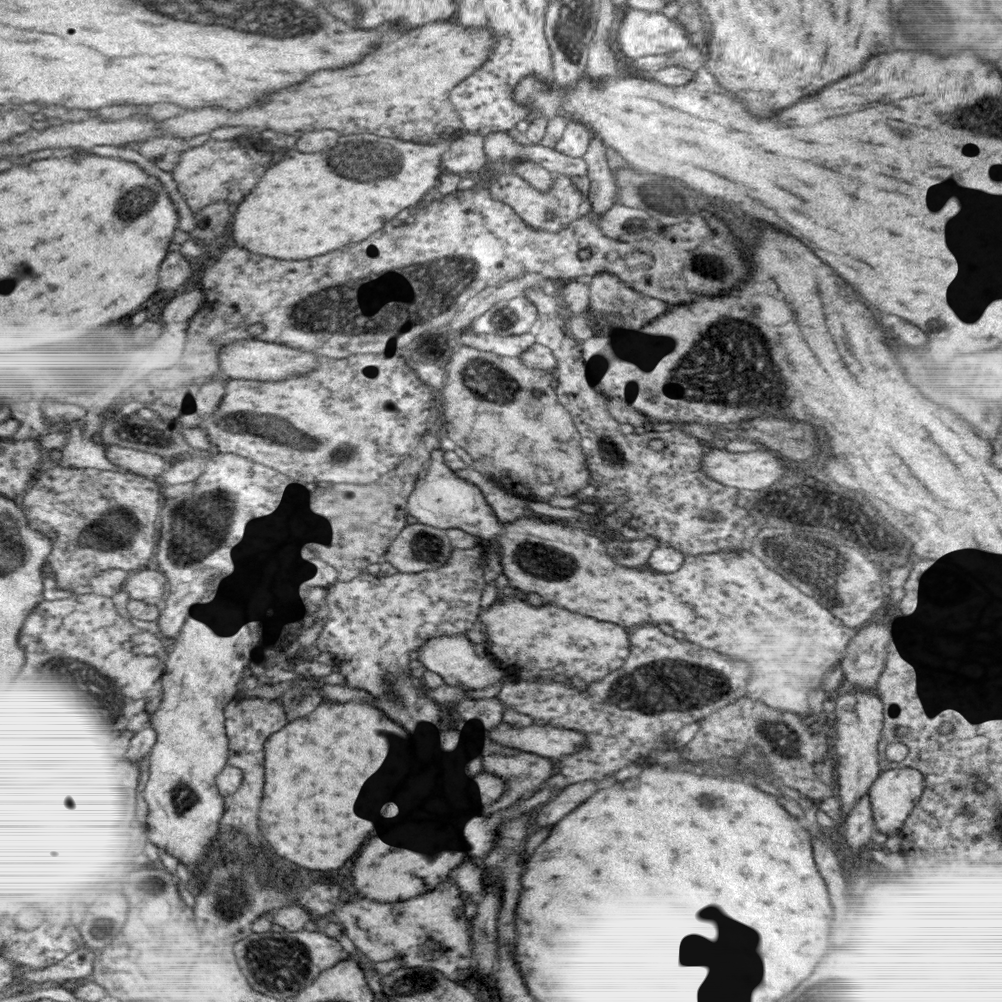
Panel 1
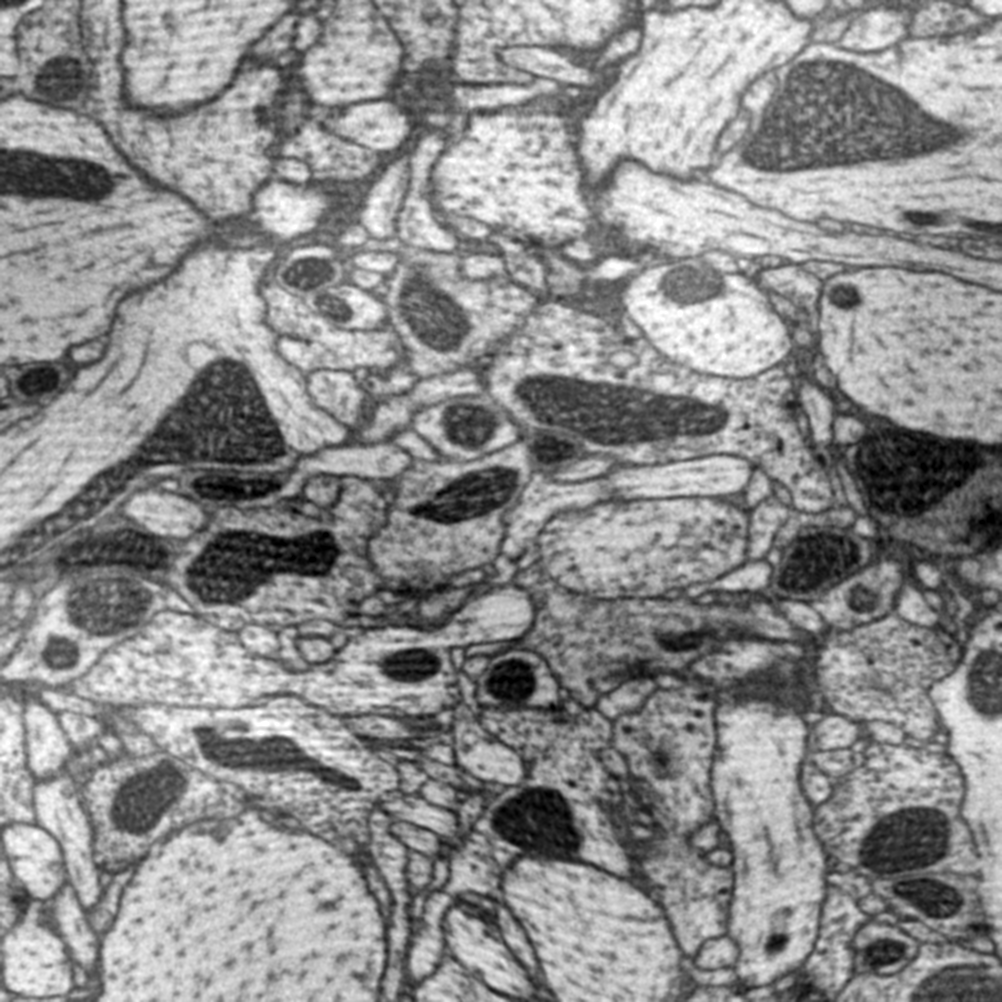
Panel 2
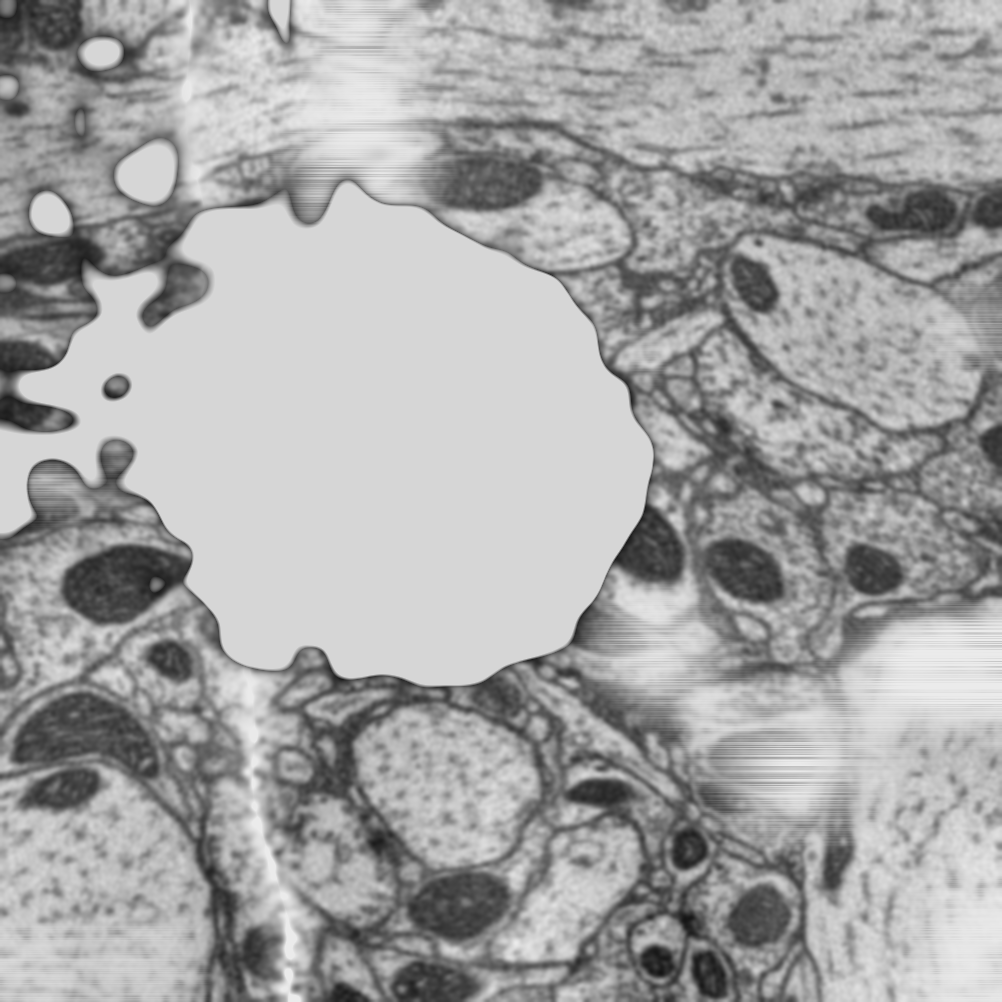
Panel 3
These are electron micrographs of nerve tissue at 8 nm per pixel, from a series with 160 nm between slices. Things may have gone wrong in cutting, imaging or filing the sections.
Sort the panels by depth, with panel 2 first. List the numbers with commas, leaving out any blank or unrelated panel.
2, 1, 3

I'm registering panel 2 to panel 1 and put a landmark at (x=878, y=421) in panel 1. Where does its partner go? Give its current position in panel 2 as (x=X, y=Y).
(x=89, y=434)

